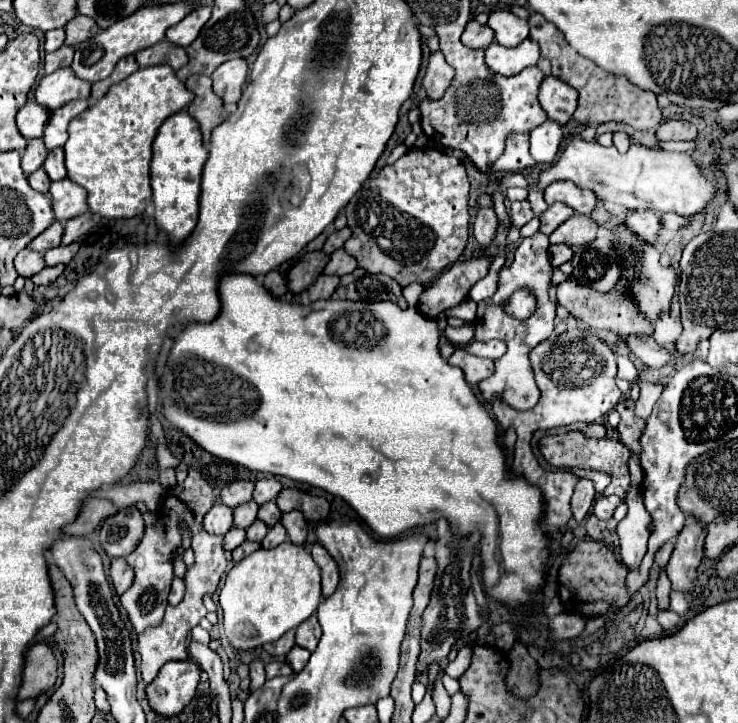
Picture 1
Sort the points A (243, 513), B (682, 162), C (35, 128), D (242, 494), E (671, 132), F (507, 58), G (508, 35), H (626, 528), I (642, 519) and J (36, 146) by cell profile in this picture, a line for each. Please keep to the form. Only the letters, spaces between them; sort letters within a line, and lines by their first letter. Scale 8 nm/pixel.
A
B
C
D
E
F
G
H I
J

